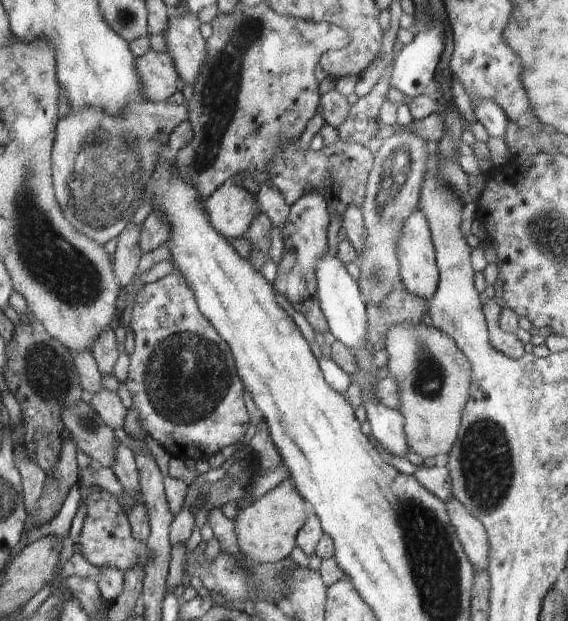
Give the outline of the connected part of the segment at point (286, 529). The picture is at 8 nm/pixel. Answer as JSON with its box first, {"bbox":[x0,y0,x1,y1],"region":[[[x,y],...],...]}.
{"bbox":[235,477,308,566],"region":[[[288,477],[263,497],[254,499],[244,509],[238,509],[235,519],[236,540],[242,555],[255,566],[274,564],[289,559],[296,546],[296,537],[304,527],[308,517],[305,514],[303,499],[291,487]]]}

